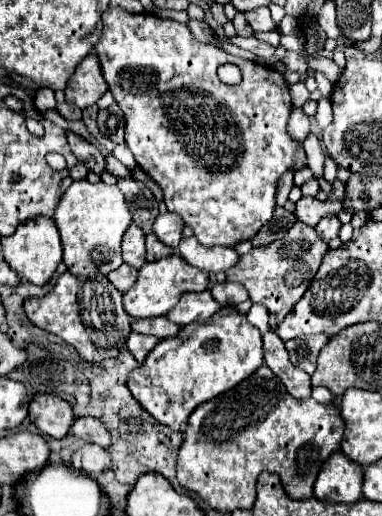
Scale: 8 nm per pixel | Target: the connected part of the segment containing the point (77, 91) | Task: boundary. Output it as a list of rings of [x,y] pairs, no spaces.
[[[89,54],[69,78],[65,88],[65,102],[75,104],[77,108],[93,106],[107,92],[107,82],[99,70],[95,54]]]

